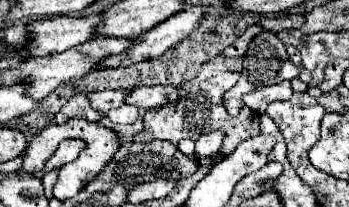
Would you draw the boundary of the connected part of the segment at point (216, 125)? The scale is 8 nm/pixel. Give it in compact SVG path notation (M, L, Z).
M217 55L209 61L205 61L199 75L179 87L179 101L177 103L169 103L159 109L145 111L145 115L143 115L145 127L135 137L135 141L145 143L145 141L153 141L153 139L165 139L165 141L171 141L177 145L179 139L197 141L199 135L203 135L203 133L223 129L225 131L223 149L227 153L231 153L241 141L260 133L260 117L257 113L244 107L237 117L231 117L223 105L223 93L237 83L242 69L242 59L230 59Z

